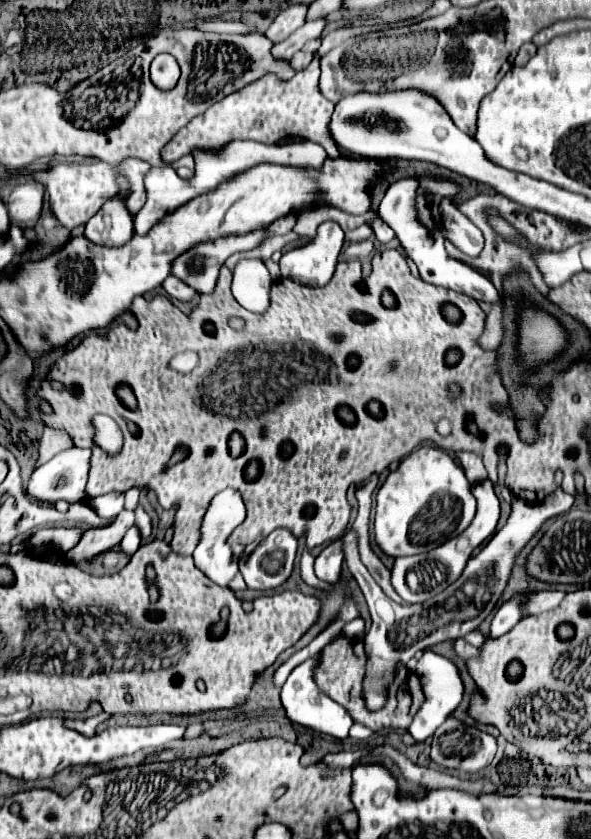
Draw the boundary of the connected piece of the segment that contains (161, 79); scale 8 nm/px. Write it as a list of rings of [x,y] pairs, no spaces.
[[[157,55],[151,63],[151,81],[155,87],[167,91],[171,87],[175,87],[179,79],[179,65],[171,55]]]

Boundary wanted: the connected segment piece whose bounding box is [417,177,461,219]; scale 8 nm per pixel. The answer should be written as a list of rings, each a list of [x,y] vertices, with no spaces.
[[[421,177],[421,187],[419,187],[419,199],[417,199],[417,207],[427,207],[427,211],[431,213],[433,219],[433,203],[437,205],[441,201],[441,197],[449,197],[453,199],[455,193],[461,189],[457,183],[453,181],[445,181],[445,179],[433,179],[433,177]]]

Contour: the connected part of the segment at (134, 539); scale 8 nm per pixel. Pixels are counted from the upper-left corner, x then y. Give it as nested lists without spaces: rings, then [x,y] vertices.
[[[131,527],[131,529],[127,531],[127,535],[123,537],[123,541],[121,541],[121,549],[123,549],[127,555],[133,555],[133,553],[139,549],[139,545],[141,545],[139,529],[137,529],[137,527]]]

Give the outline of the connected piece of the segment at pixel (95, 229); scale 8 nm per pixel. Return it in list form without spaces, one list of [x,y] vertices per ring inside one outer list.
[[[119,197],[109,199],[101,211],[87,221],[83,235],[105,247],[121,247],[133,237],[133,219]]]

